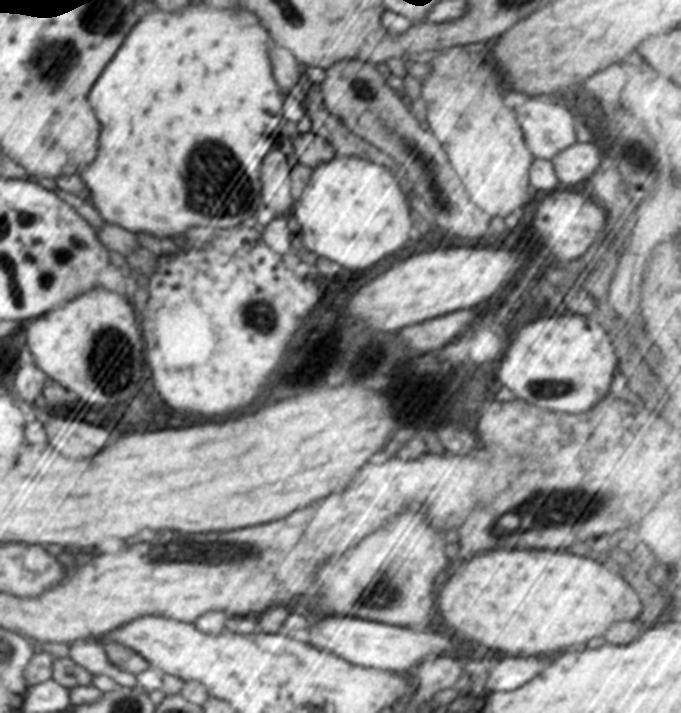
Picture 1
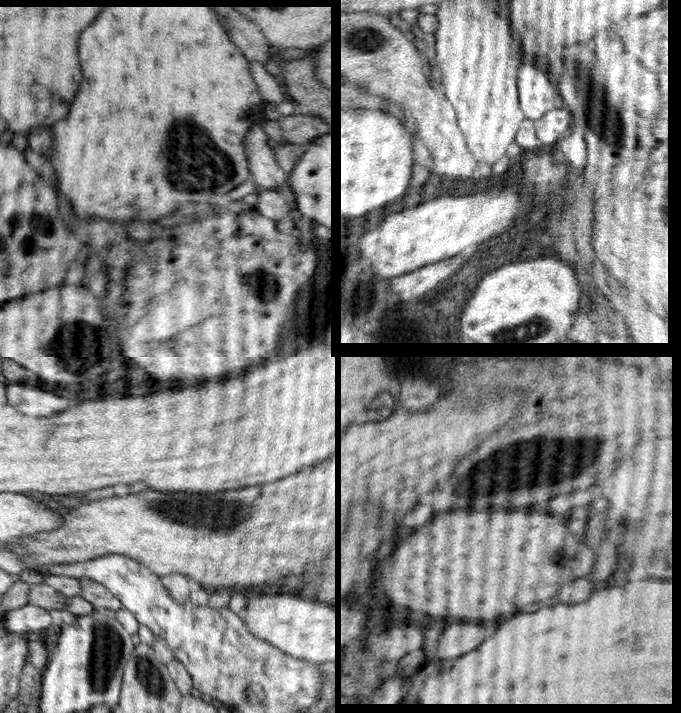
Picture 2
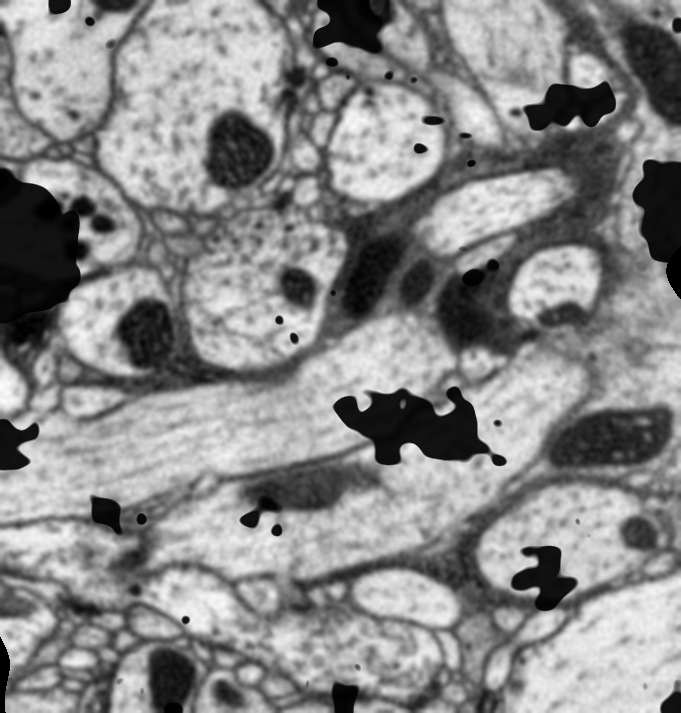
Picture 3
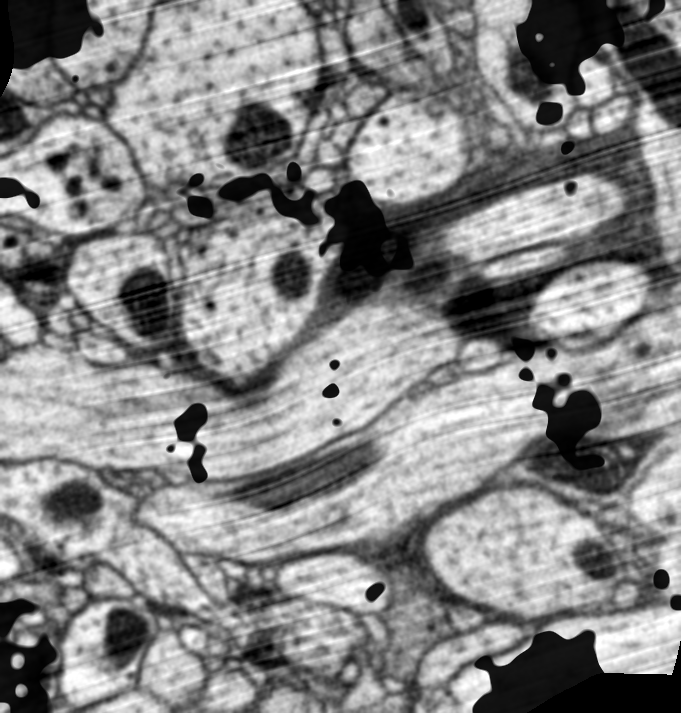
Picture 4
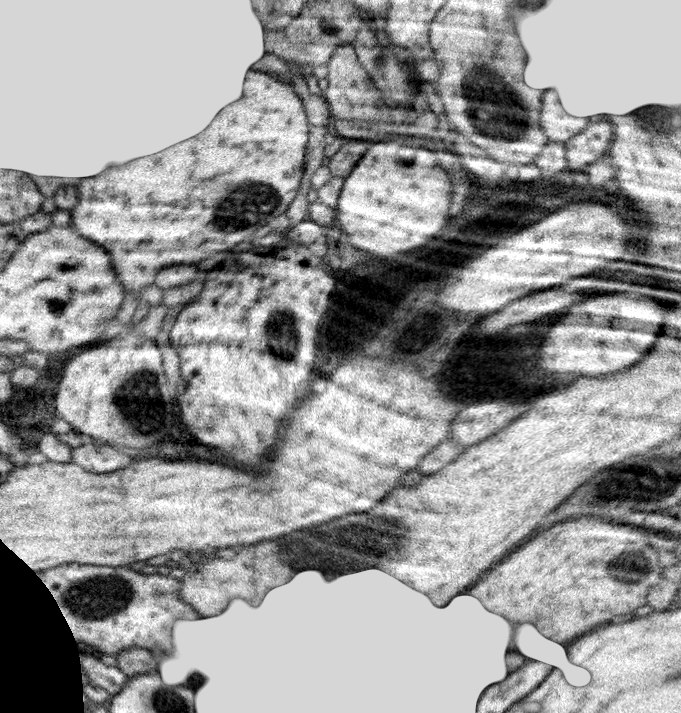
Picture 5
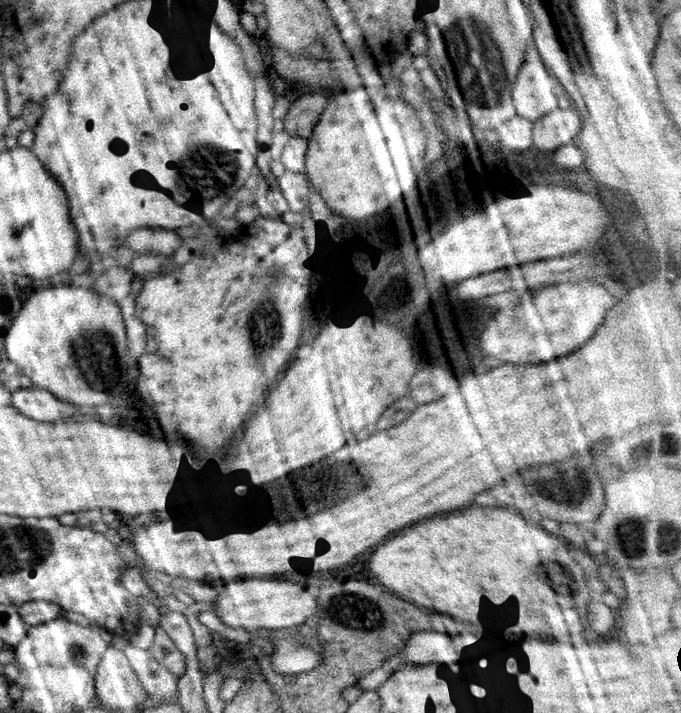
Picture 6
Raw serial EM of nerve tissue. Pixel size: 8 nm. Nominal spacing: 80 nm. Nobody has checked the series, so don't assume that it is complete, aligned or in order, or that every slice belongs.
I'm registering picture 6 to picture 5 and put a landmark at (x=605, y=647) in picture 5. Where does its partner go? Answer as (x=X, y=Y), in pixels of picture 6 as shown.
(x=548, y=659)

